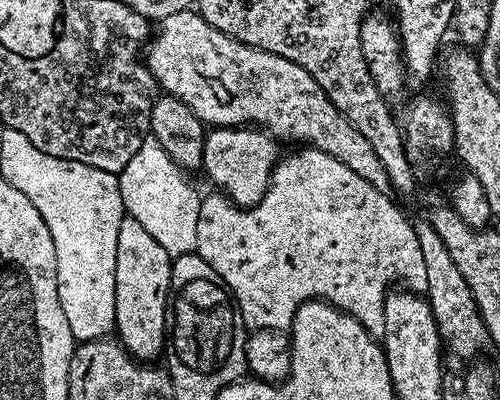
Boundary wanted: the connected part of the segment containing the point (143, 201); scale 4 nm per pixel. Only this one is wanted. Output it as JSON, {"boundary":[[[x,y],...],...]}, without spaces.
{"boundary":[[[147,139],[119,174],[126,214],[139,219],[140,225],[154,237],[159,247],[163,247],[163,251],[169,253],[170,258],[187,255],[197,247],[195,234],[201,197],[188,179],[186,172],[171,161],[171,156],[154,139]]]}

